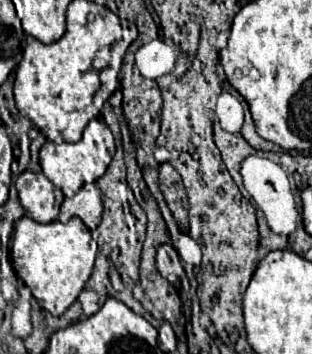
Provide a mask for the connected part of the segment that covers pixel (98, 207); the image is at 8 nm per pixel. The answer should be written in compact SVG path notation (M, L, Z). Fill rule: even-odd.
M96 184L82 186L72 198L66 198L62 202L62 206L60 206L60 218L58 220L60 222L68 222L72 216L78 216L90 230L94 230L100 224L100 220L102 220L102 192L100 192L100 188Z

